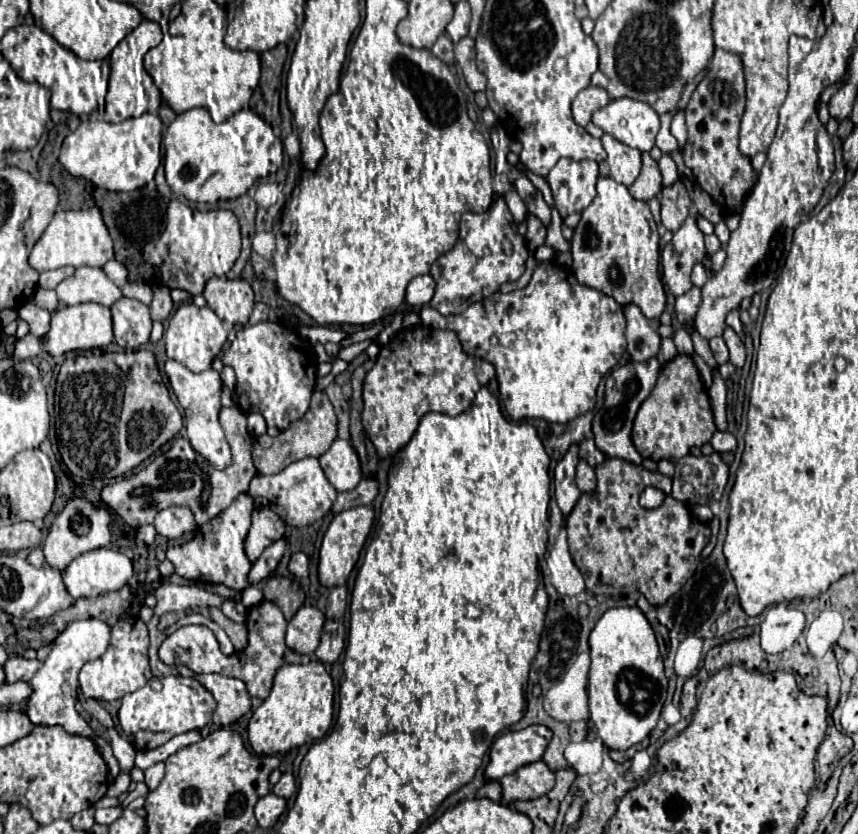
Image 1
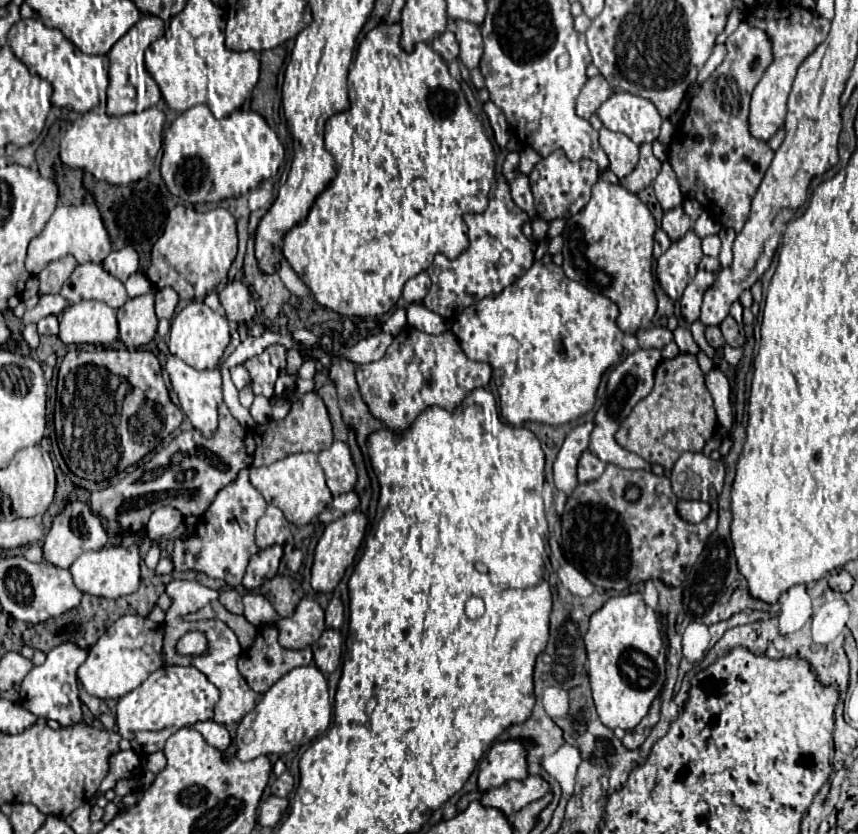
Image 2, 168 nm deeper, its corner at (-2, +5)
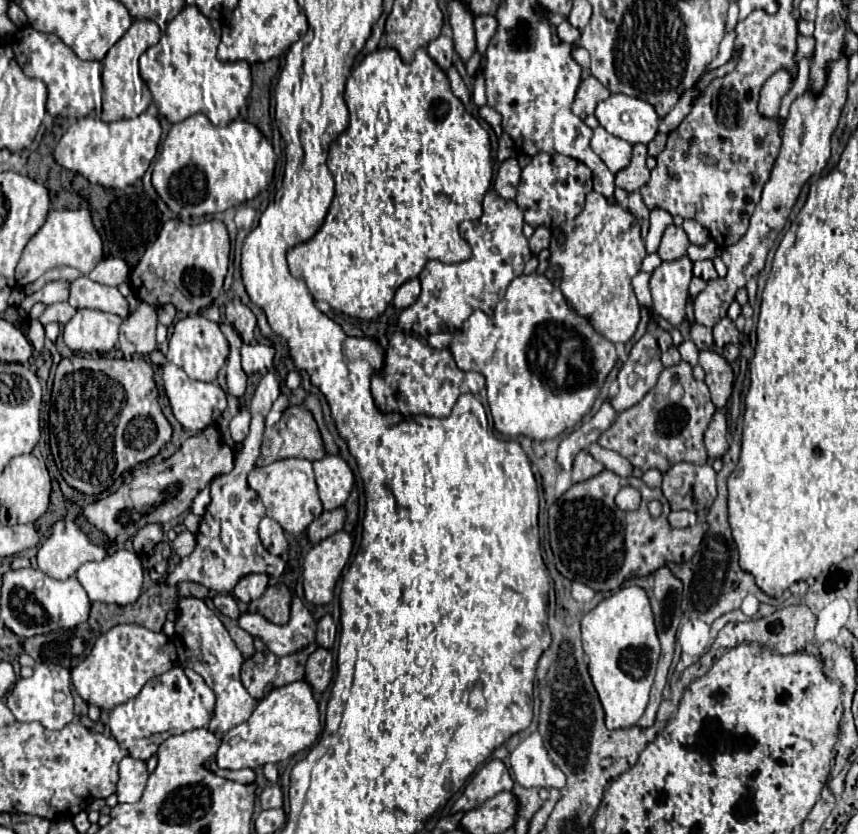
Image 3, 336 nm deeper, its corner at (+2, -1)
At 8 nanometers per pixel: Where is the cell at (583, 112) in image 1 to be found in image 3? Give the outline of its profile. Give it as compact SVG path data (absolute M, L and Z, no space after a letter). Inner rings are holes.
M590 76L590 78L582 80L572 110L574 110L576 116L580 116L580 118L584 120L586 116L594 114L596 104L602 102L602 100L606 100L608 96L610 96L610 90L604 88L604 86L602 86L594 76Z

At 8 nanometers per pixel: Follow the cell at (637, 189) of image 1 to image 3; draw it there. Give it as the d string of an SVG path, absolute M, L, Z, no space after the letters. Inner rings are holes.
M636 144L634 154L632 154L632 162L616 174L616 186L624 188L626 192L634 192L640 186L644 186L650 180L650 170L646 166L646 158L648 158L646 146Z

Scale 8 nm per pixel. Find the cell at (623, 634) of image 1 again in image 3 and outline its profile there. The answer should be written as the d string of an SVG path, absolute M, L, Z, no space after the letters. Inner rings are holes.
M626 586L592 608L582 618L582 644L590 658L588 670L592 682L606 712L606 726L610 730L636 726L648 704L660 656L660 642L646 590L640 586Z

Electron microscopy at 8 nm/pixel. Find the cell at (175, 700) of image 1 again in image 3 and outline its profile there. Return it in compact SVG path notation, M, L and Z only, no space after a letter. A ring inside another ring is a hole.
M174 666L162 676L156 676L144 684L140 694L120 706L110 714L110 732L120 748L126 748L132 758L148 760L156 754L158 746L174 734L182 734L196 728L206 728L216 703L214 692L206 686L200 674L190 668Z

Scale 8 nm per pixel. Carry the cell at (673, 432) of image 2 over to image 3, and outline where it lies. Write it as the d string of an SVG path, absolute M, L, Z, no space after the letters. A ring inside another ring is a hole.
M680 362L672 368L664 368L658 384L636 406L620 412L612 428L602 432L598 444L622 454L634 468L640 468L642 472L656 468L664 474L678 462L706 464L708 456L702 436L714 412L716 408L710 400L706 384L694 380L692 366L688 362Z

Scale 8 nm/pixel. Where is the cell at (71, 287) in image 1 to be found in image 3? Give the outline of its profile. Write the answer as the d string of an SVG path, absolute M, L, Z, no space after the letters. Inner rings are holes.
M82 276L72 282L70 286L70 300L74 308L96 308L102 312L110 312L126 320L130 316L126 298L118 292L118 288L104 286L92 282L88 276Z

